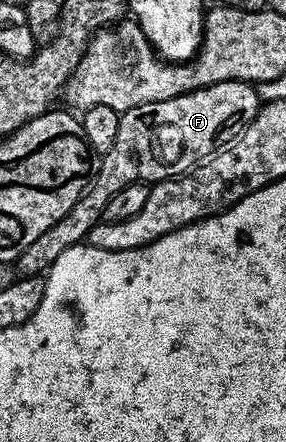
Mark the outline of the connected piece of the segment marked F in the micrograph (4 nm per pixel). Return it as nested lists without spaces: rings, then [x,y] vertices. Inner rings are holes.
[[[227,80],[162,102],[146,102],[120,113],[114,146],[103,153],[101,160],[104,161],[101,164],[99,161],[84,195],[62,214],[62,218],[58,218],[58,222],[54,222],[54,226],[50,226],[50,230],[46,230],[46,234],[38,234],[38,238],[26,246],[18,261],[19,271],[26,276],[47,273],[66,250],[87,241],[92,227],[104,219],[106,202],[110,202],[122,186],[165,180],[189,172],[201,160],[213,156],[218,149],[240,136],[242,130],[254,122],[261,103],[257,85],[247,80]]]

